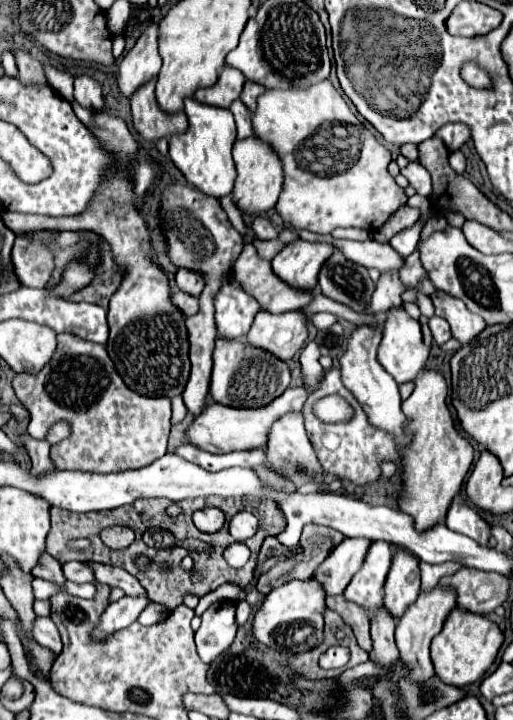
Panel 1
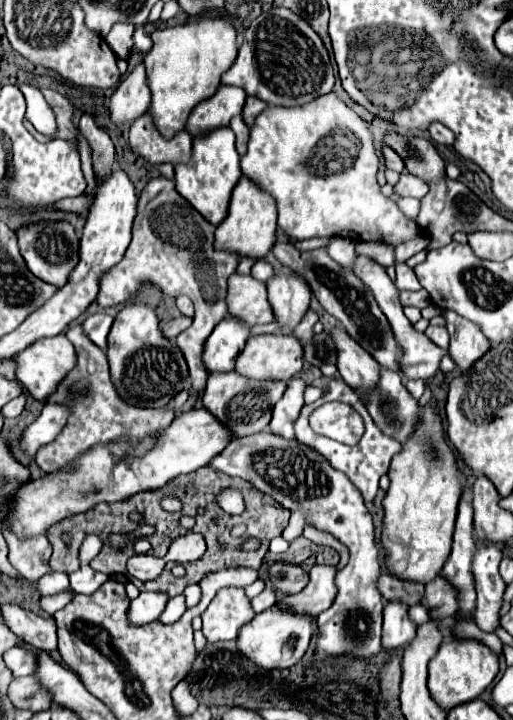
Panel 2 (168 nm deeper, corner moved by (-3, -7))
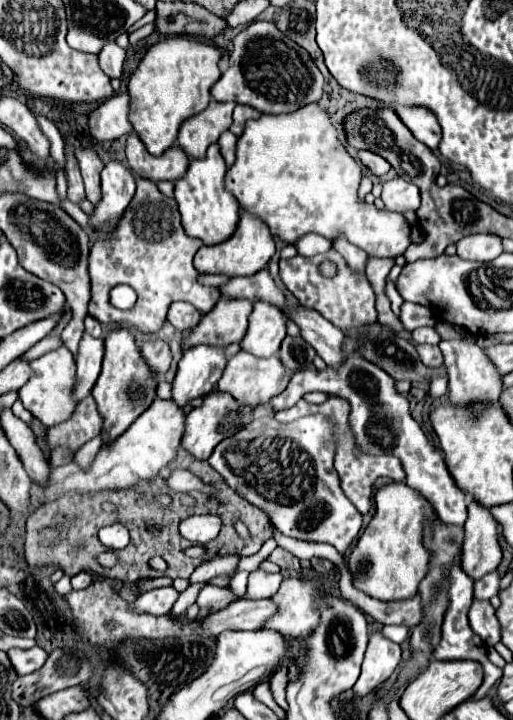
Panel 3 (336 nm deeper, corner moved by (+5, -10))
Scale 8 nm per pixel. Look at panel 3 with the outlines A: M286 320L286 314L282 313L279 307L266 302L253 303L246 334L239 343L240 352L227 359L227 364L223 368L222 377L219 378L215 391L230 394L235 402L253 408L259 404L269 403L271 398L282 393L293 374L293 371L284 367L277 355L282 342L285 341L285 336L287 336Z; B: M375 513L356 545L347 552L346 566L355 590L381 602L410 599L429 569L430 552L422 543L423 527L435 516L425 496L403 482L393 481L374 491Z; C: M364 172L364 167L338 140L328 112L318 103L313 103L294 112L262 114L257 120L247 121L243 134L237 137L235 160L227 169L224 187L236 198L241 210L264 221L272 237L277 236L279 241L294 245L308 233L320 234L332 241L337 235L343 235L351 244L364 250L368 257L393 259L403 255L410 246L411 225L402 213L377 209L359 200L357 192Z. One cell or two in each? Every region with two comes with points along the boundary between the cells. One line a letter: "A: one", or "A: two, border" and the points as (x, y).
A: two, border (241, 349), (258, 357), (276, 355)
B: one
C: one

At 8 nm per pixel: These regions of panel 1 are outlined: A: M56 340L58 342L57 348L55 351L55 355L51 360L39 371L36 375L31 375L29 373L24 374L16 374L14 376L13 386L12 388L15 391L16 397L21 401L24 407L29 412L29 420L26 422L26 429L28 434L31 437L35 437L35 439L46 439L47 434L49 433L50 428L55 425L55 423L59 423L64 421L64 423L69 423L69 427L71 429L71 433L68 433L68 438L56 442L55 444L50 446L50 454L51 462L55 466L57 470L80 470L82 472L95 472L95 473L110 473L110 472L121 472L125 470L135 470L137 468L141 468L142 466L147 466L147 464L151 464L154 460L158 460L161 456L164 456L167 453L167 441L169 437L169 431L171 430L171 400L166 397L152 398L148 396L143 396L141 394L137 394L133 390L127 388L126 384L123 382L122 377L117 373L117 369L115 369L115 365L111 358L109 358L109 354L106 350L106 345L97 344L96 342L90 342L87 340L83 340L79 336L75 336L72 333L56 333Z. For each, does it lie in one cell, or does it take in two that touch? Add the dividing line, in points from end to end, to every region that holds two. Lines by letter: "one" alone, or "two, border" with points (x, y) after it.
A: one

